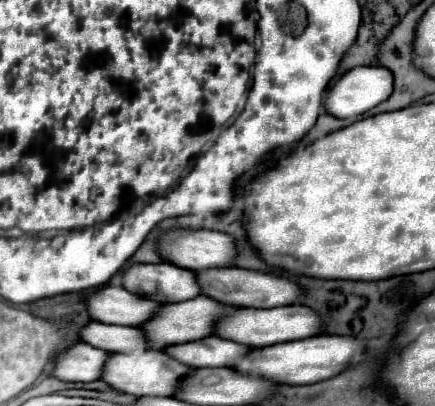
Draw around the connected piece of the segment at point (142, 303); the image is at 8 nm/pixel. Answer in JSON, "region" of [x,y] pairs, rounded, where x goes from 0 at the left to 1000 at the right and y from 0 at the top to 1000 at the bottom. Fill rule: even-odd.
{"region":[[[239,704],[198,734],[211,788],[276,803],[322,803],[345,788],[368,749],[322,734],[280,704]]]}

